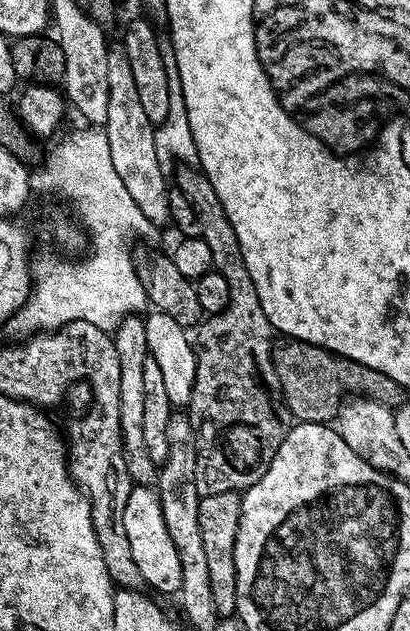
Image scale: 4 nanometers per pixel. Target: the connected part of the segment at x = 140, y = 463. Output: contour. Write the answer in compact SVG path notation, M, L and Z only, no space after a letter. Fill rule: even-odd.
M137 314L126 316L124 322L116 325L112 337L115 354L119 354L119 426L127 470L134 485L153 486L157 483L159 468L151 462L147 445L143 443L143 362L150 360L144 319Z

